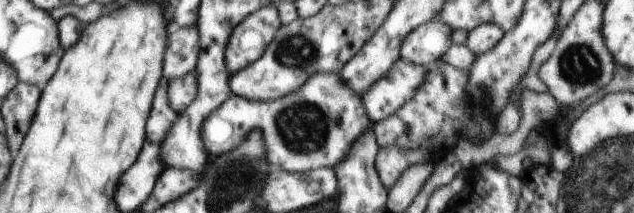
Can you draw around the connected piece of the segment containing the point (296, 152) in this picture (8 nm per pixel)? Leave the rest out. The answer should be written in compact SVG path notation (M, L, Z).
M318 73L311 76L305 85L292 94L272 102L255 102L233 94L219 108L205 119L201 130L201 139L210 156L221 155L236 148L251 130L259 130L266 143L266 158L271 171L282 169L305 173L317 168L332 167L344 161L356 141L373 125L367 115L362 99L350 90L340 78L340 74Z

